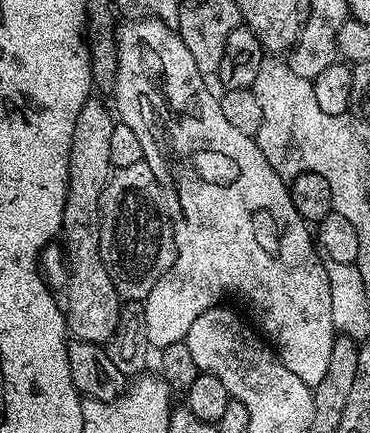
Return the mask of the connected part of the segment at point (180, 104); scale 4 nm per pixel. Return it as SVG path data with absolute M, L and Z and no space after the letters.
M145 16L140 20L144 21L128 21L125 25L123 22L116 30L117 75L114 90L114 98L116 97L114 113L126 127L130 127L130 131L134 131L134 135L138 135L138 140L142 143L143 161L150 167L150 171L154 171L161 189L164 190L166 212L171 220L174 239L176 240L176 258L170 267L170 271L154 287L154 291L150 291L147 299L142 302L146 331L148 332L148 344L157 350L161 350L168 344L183 341L184 336L190 331L190 323L194 323L194 319L198 319L198 315L202 315L202 311L211 309L213 305L221 304L227 293L233 293L234 296L241 297L248 304L255 328L270 342L281 363L290 367L290 371L294 371L294 375L298 375L298 379L302 379L302 383L315 387L318 383L322 383L322 378L326 376L326 367L330 367L332 342L336 340L338 334L332 328L330 283L326 279L324 261L314 244L309 222L298 215L285 178L279 177L274 171L274 167L270 167L270 163L266 163L266 155L262 155L262 151L256 145L255 137L242 135L242 131L237 131L226 120L226 115L222 115L219 96L208 90L208 85L204 82L207 81L205 74L198 71L198 66L194 63L194 58L190 55L189 49L186 48L186 43L182 43L179 32L174 31L169 22L158 21L154 17Z

